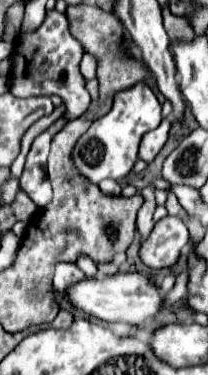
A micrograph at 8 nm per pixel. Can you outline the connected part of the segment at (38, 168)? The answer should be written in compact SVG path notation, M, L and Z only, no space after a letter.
M65 117L57 119L49 129L45 129L39 137L35 137L27 161L25 161L25 169L21 175L21 189L35 201L37 207L45 207L49 205L49 201L53 199L53 191L47 179L47 157L49 157L49 145L55 133L59 133L63 127L67 125Z

